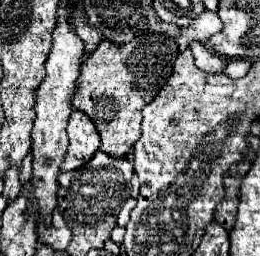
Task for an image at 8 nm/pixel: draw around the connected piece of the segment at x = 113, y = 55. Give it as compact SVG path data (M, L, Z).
M146 33L126 45L114 45L104 39L96 51L84 59L76 91L72 95L72 107L84 111L94 121L102 139L100 149L104 153L122 157L134 147L140 139L142 109L166 85L176 57L178 45L174 37Z

